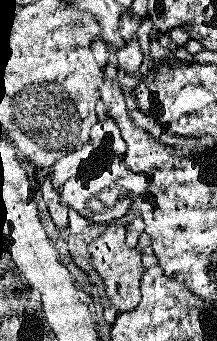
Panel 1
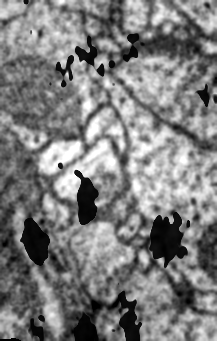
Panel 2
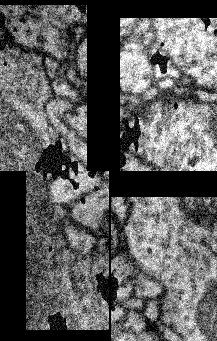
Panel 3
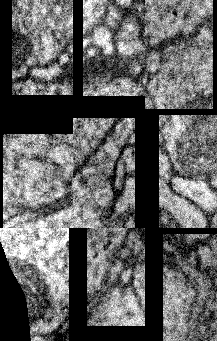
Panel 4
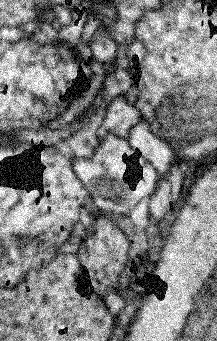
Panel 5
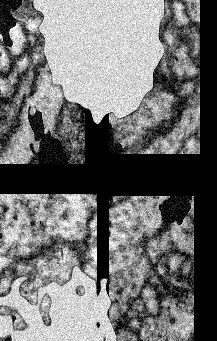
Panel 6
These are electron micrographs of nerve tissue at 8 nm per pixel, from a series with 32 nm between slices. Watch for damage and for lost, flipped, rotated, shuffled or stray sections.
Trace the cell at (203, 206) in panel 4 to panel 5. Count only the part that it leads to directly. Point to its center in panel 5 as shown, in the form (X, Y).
(161, 155)

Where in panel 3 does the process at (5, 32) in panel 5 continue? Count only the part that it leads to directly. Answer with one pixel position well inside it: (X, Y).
(201, 96)

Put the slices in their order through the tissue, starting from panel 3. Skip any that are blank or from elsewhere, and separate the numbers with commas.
3, 2, 4, 6, 1, 5

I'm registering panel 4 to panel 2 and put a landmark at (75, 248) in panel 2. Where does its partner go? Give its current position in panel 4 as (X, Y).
(194, 302)

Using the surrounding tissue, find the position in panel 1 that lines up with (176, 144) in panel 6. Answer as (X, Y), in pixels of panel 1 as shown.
(124, 134)

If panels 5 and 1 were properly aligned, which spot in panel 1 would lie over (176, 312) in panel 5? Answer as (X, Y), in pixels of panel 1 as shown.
(57, 313)

